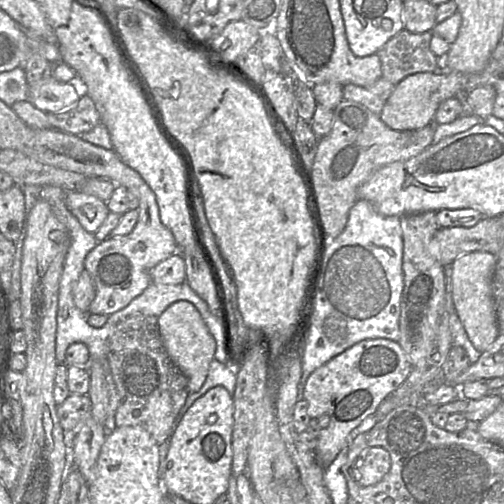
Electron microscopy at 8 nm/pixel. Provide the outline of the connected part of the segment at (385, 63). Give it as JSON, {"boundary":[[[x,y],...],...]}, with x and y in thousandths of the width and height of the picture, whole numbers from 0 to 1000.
{"boundary":[[[806,58],[776,75],[746,107],[756,119],[758,153],[788,169],[812,149],[859,143],[867,111],[853,99],[857,62],[815,65]]]}

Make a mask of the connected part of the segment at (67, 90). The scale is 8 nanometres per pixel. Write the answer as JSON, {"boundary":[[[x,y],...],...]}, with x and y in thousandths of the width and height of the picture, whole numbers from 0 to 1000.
{"boundary":[[[103,151],[58,169],[58,200],[89,224],[141,216],[157,196],[149,175],[137,163],[117,163]]]}

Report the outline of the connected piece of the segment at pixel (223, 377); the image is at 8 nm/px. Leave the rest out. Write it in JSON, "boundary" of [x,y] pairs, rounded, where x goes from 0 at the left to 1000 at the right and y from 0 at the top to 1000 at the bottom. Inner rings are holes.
{"boundary":[[[427,710],[415,724],[415,734],[407,758],[401,768],[383,780],[375,780],[367,802],[355,815],[343,843],[343,855],[357,839],[361,827],[379,808],[379,804],[399,786],[403,786],[417,770],[427,766],[442,766],[450,776],[462,784],[470,756],[468,732],[458,728],[454,722],[435,718]]]}

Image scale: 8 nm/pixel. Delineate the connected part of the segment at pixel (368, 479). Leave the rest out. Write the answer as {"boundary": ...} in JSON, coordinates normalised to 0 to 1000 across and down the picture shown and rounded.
{"boundary":[[[760,887],[722,891],[698,919],[700,952],[714,964],[736,964],[760,950],[774,931],[774,903]]]}

